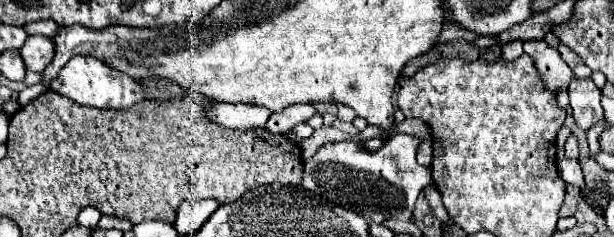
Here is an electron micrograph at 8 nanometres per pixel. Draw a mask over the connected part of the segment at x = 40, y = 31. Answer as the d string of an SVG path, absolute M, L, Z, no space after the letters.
M39 21L39 23L29 23L23 27L27 35L47 35L47 37L53 37L59 27L53 23L53 21Z

